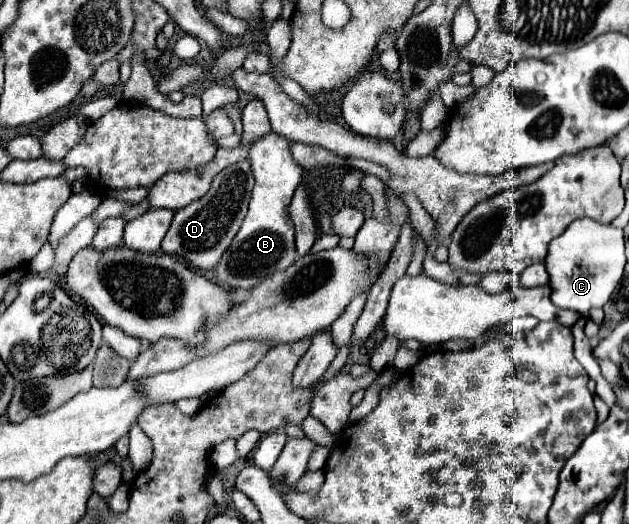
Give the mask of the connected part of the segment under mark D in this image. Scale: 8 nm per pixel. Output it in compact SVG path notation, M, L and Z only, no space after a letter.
M239 161L225 167L221 173L215 175L211 189L201 199L175 213L173 223L161 243L161 249L169 255L185 257L193 267L213 269L219 263L219 257L223 257L223 253L231 245L245 219L253 185L255 181L249 161Z

